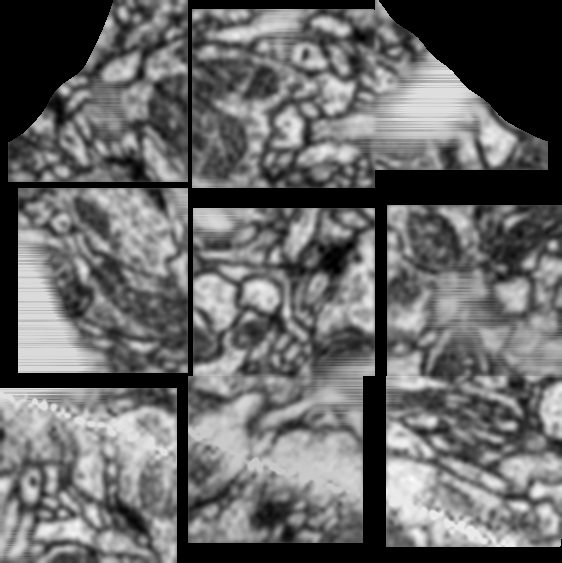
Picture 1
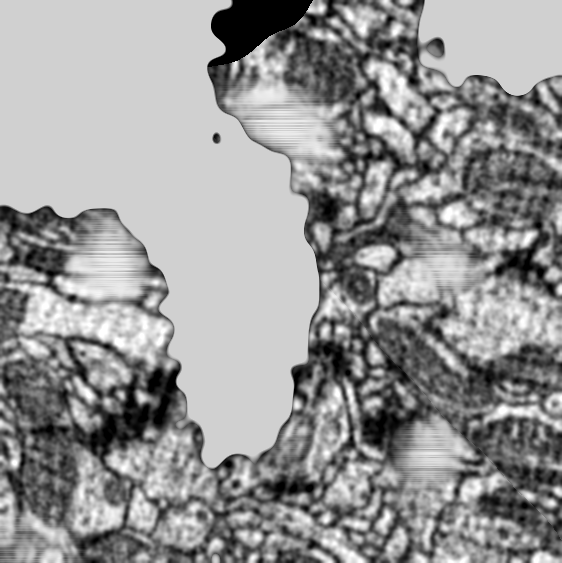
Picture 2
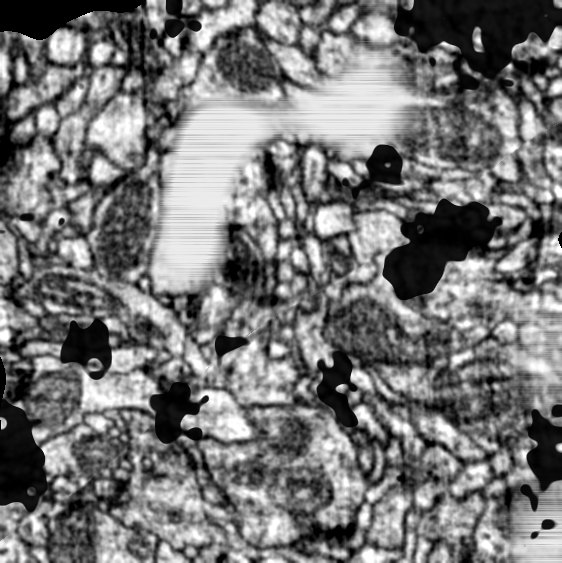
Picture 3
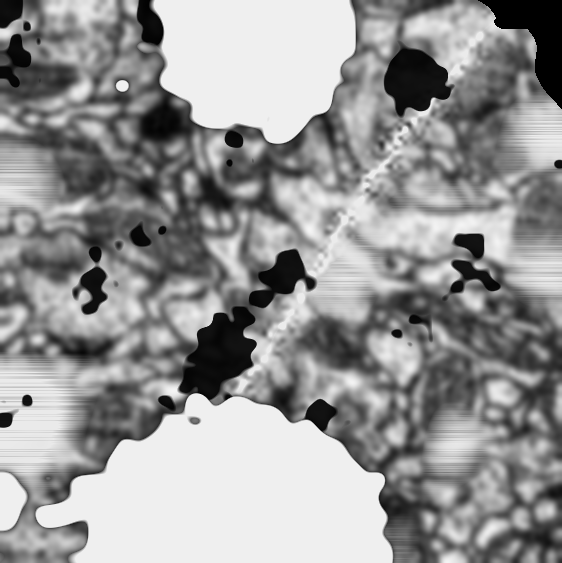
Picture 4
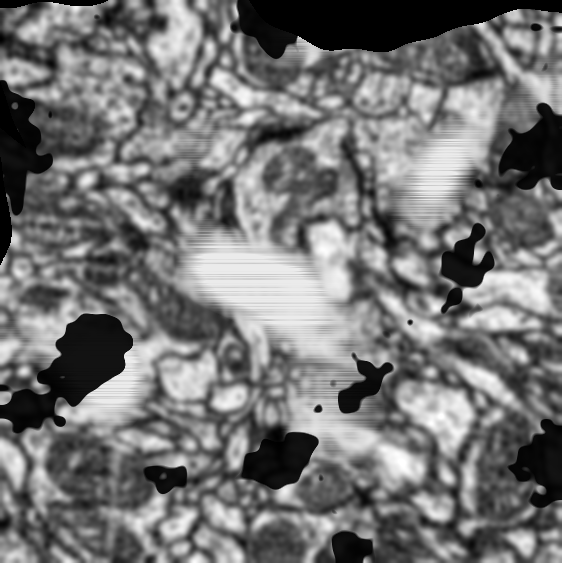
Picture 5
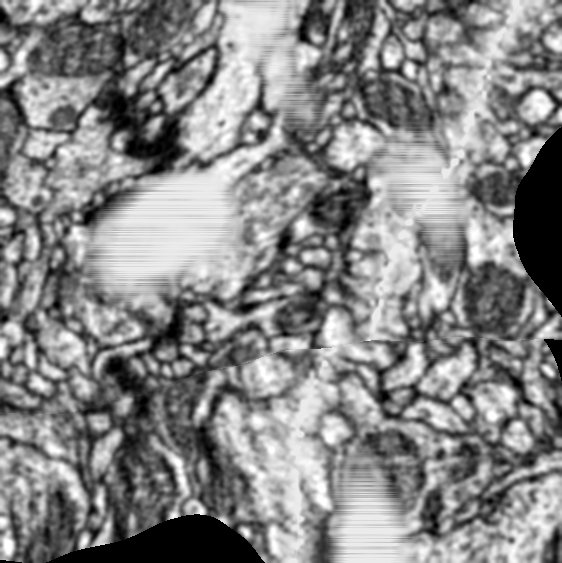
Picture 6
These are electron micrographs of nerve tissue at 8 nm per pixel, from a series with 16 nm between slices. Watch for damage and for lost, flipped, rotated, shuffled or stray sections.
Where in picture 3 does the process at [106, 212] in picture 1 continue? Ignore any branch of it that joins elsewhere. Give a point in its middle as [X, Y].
[453, 276]

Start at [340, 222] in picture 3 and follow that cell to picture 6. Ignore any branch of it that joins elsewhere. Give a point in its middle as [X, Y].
[336, 336]

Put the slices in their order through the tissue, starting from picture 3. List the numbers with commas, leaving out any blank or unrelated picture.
3, 5, 1, 4, 2, 6

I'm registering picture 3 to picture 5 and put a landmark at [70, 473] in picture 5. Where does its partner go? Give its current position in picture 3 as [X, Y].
[477, 130]

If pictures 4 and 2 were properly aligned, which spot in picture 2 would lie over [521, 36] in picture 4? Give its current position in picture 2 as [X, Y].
[17, 507]

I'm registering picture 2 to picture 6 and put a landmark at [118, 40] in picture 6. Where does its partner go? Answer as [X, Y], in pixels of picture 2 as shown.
[41, 432]

